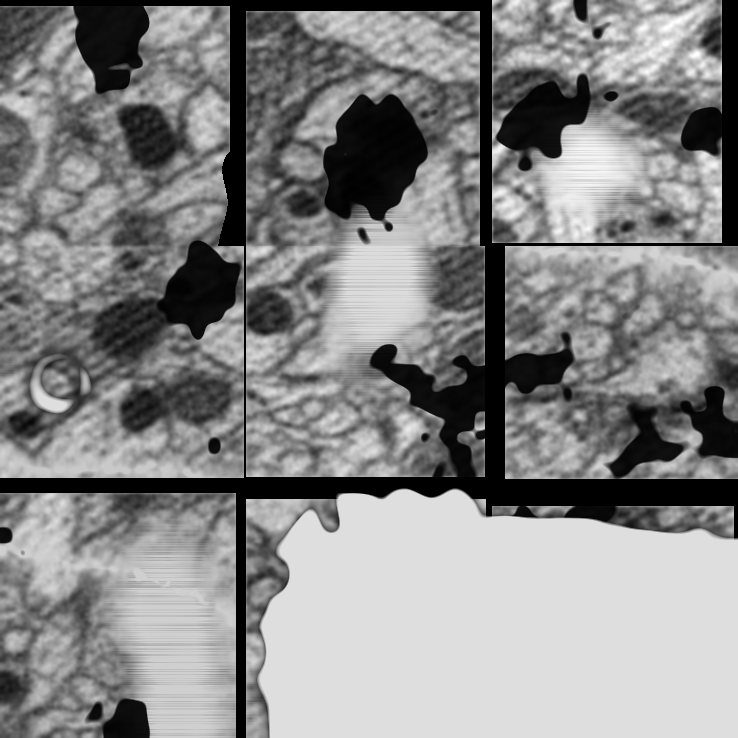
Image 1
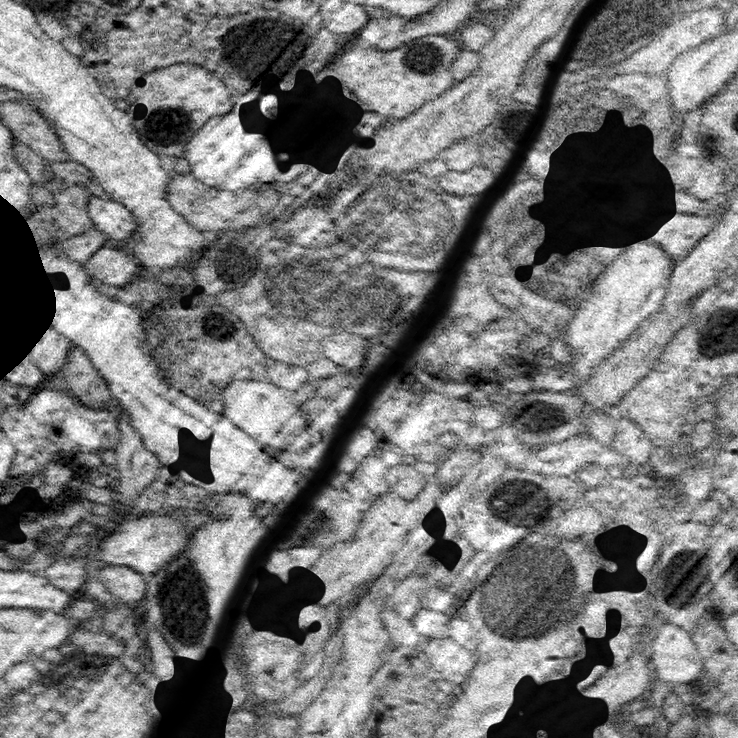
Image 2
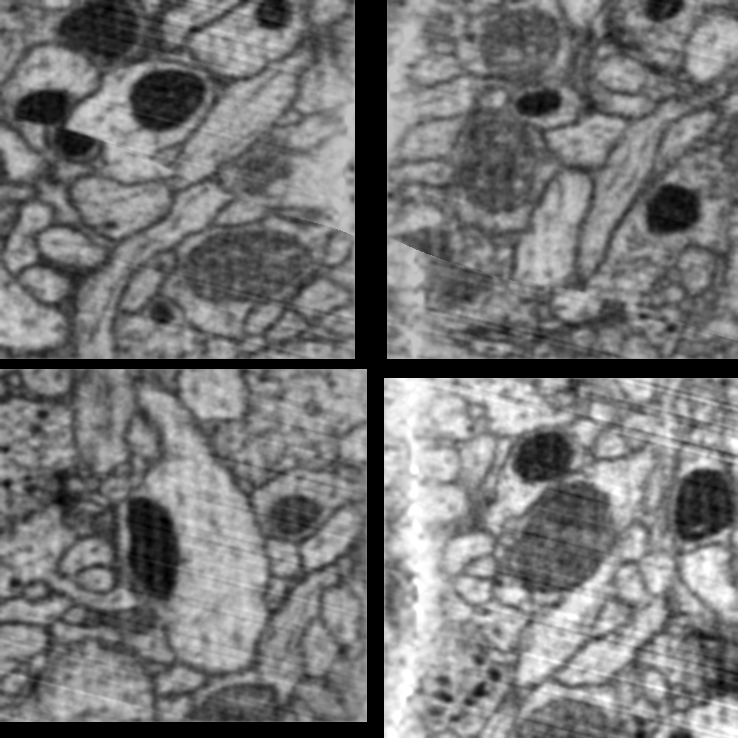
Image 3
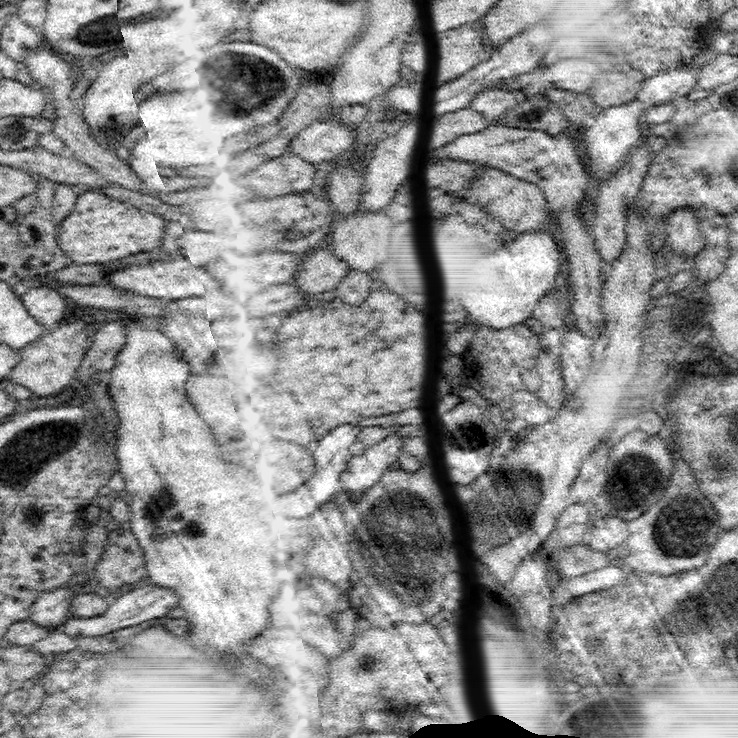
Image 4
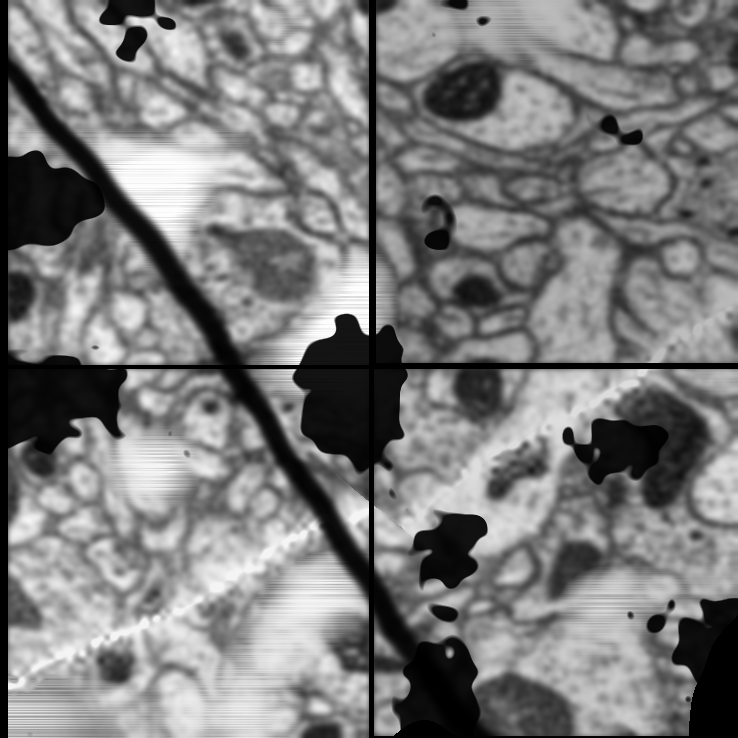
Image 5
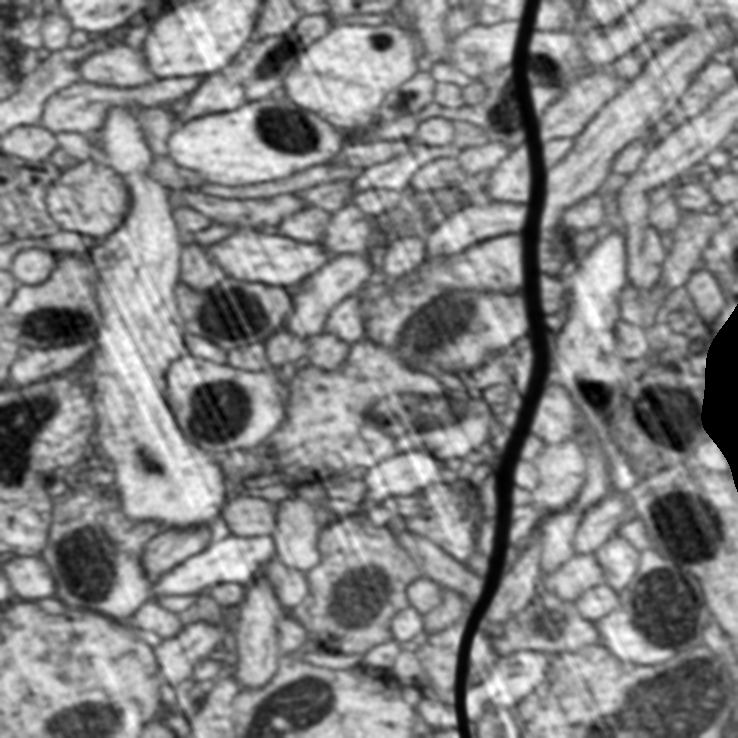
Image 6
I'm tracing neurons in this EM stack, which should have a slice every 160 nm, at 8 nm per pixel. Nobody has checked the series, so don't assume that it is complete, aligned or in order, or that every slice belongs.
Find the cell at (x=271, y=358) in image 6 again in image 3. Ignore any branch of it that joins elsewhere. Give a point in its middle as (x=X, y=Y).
(x=319, y=296)

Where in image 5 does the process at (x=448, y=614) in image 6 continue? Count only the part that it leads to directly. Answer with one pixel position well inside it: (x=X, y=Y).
(x=237, y=490)

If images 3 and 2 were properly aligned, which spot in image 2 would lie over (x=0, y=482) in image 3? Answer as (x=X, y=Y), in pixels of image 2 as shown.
(x=30, y=463)

